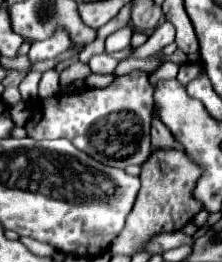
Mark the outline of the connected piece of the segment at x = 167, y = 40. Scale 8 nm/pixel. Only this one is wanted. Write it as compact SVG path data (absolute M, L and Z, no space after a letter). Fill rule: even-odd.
M162 22L154 30L154 34L148 38L146 44L132 50L130 58L148 58L152 54L158 54L164 46L168 46L172 42L174 42L174 26L170 26L170 22Z

